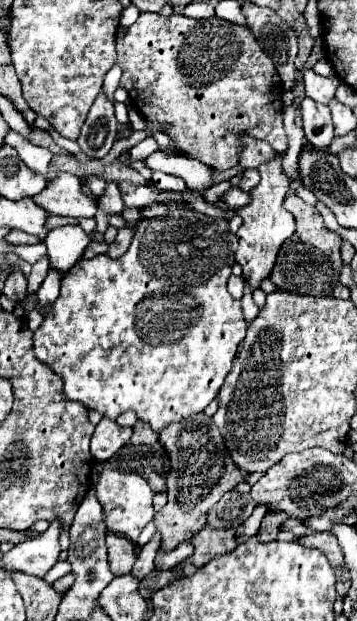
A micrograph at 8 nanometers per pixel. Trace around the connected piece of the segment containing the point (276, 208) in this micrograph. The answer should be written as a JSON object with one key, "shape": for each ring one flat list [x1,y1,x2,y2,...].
{"shape":[[279,153,279,159,273,159,271,163,263,163,263,167,257,167,259,175,261,175,261,181,255,189,249,191,249,195,251,195,249,205,235,209,235,213,243,219,243,223,237,231,239,249,235,253,235,261,243,267,243,275,247,277,247,281,251,283,253,289,259,287,261,279,271,275,271,269,275,265,275,257,279,253,279,247,295,231,293,215,283,209,283,197,287,195,289,179,287,179,281,163,283,163,283,153]]}

